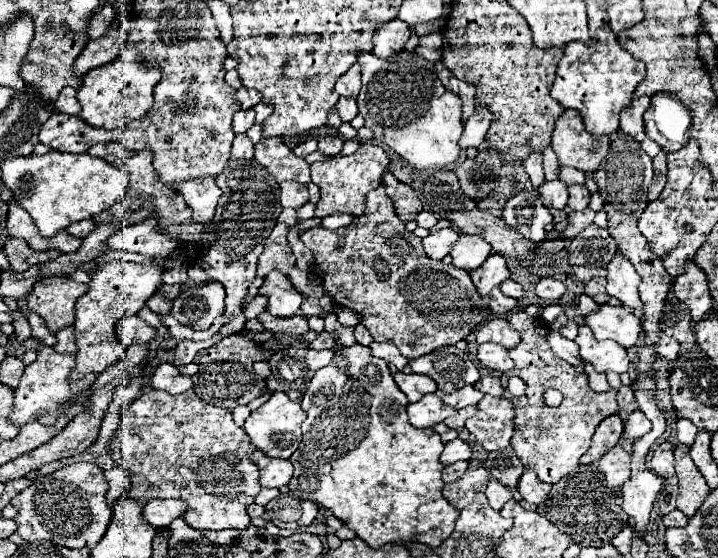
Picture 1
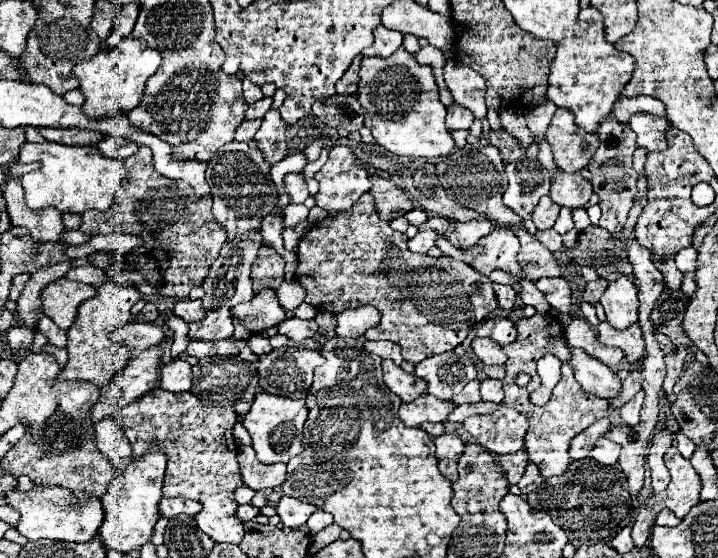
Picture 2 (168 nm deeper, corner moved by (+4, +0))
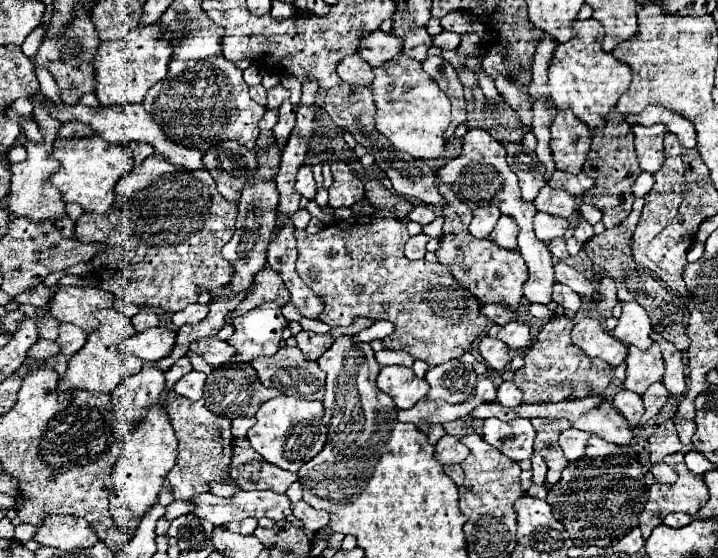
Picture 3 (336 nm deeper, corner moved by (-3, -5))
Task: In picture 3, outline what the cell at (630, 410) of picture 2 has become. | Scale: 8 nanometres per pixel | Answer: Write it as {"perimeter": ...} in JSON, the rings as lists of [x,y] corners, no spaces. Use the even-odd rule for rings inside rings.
{"perimeter":[[[654,383],[644,395],[642,395],[642,399],[644,399],[644,415],[642,415],[642,423],[646,423],[648,419],[652,419],[664,405],[666,405],[666,401],[668,401],[668,397],[670,397],[670,393],[668,393],[668,389],[664,387],[664,383]]]}

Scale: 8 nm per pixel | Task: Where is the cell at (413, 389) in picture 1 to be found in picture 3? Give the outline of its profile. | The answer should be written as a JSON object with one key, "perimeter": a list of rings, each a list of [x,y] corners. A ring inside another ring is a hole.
{"perimeter":[[[382,367],[378,373],[378,389],[394,399],[396,409],[410,409],[426,397],[428,383],[418,379],[408,367]]]}

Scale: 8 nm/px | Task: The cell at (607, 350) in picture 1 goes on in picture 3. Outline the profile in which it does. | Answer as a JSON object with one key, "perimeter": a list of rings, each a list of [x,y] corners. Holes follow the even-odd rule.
{"perimeter":[[[584,317],[572,329],[572,341],[578,345],[586,355],[600,357],[612,367],[620,365],[626,359],[626,345],[620,343],[614,335],[610,335],[596,317]]]}

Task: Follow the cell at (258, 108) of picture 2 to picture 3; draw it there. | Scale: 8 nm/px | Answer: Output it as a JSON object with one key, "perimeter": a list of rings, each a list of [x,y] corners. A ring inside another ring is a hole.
{"perimeter":[[[284,85],[268,89],[268,109],[278,109],[286,99],[290,99],[290,91]]]}

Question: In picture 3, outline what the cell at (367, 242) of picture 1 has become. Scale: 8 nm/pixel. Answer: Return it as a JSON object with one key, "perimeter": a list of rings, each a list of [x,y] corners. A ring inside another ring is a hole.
{"perimeter":[[[352,215],[350,219],[338,221],[336,225],[322,227],[316,235],[296,229],[298,243],[296,269],[306,285],[310,285],[326,303],[320,321],[330,327],[348,327],[354,317],[386,319],[394,323],[394,333],[384,339],[384,349],[408,351],[414,359],[426,361],[430,367],[440,365],[448,359],[462,357],[472,341],[486,329],[488,319],[480,313],[478,301],[470,291],[458,287],[450,271],[444,265],[422,261],[410,261],[404,257],[404,239],[408,239],[406,223],[400,219],[382,219],[378,215]]]}

